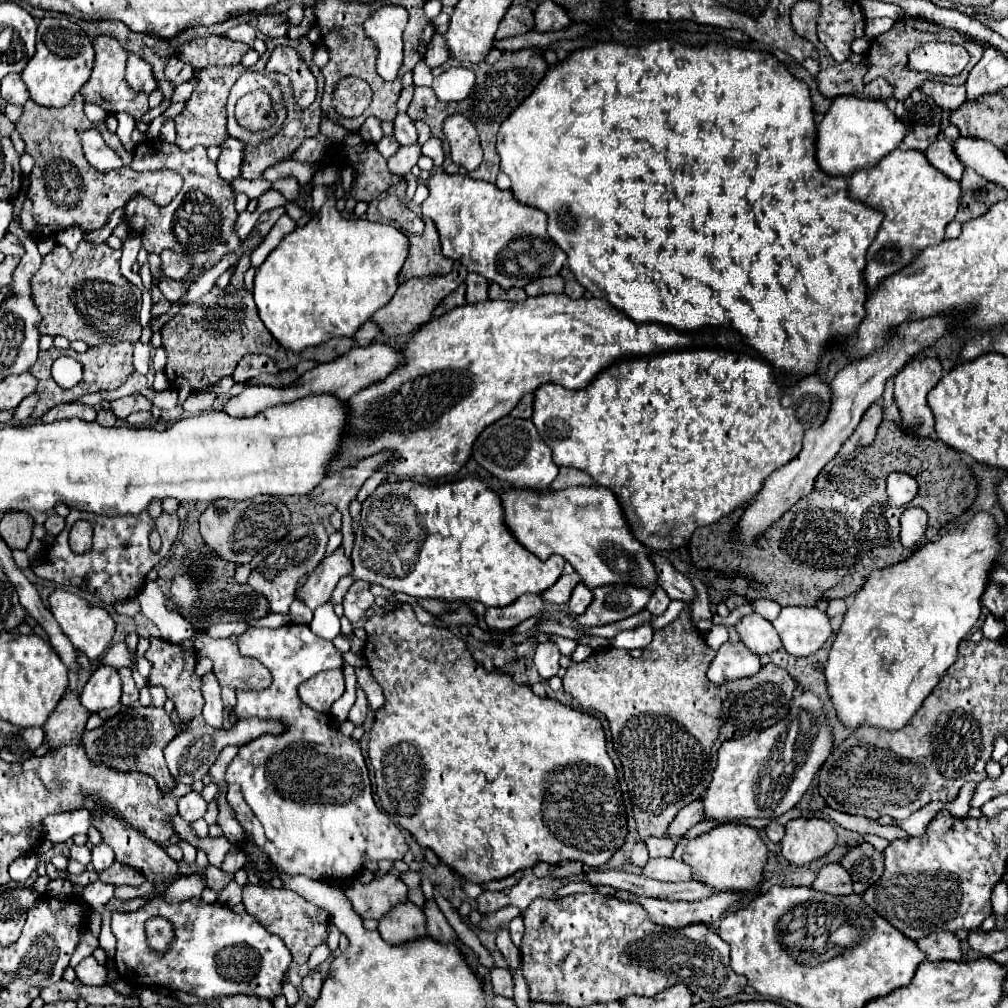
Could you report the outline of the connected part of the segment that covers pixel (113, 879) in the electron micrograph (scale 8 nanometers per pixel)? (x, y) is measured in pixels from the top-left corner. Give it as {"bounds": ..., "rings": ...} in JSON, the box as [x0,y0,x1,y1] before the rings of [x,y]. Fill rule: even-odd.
{"bounds":[98,862,146,886],"rings":[[[114,862],[110,868],[98,872],[98,878],[102,882],[110,882],[114,886],[122,886],[122,884],[126,884],[126,886],[140,886],[146,880],[140,872],[136,872],[130,866],[124,866],[120,862]]]}

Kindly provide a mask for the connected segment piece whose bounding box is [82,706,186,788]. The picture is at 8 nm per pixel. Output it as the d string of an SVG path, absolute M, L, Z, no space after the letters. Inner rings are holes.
M130 706L128 710L120 712L118 716L106 720L104 726L100 726L96 730L86 730L82 736L82 744L86 748L86 754L92 760L106 762L118 770L138 768L140 772L146 772L148 776L152 776L160 784L160 788L170 788L170 784L176 784L176 782L168 772L162 750L184 728L186 728L186 722L182 722L178 718L174 722L174 718L164 712L164 708Z

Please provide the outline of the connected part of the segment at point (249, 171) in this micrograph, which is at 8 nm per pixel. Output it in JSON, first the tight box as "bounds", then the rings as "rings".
{"bounds":[242,92,320,180],"rings":[[[320,92],[318,98],[310,104],[308,112],[288,112],[284,128],[264,146],[244,150],[244,164],[242,164],[242,176],[248,180],[260,178],[266,168],[288,160],[290,154],[302,144],[304,138],[316,136],[320,126]]]}

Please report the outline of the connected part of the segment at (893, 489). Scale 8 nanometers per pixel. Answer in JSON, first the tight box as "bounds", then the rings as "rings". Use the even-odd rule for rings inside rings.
{"bounds":[886,472,918,506],"rings":[[[892,472],[888,478],[886,478],[886,492],[890,496],[890,504],[898,504],[898,506],[904,506],[908,504],[916,492],[918,492],[918,484],[912,476],[908,474],[902,474],[902,472]]]}

